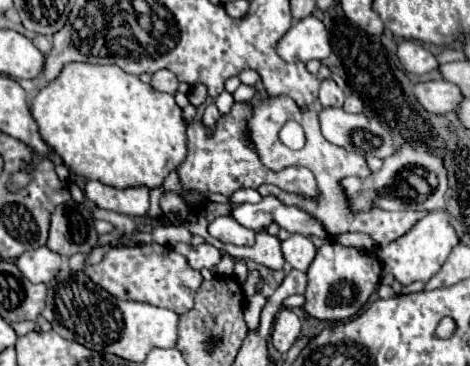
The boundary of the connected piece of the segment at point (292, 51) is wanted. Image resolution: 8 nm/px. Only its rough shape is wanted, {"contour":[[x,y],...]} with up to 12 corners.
{"contour":[[306,16],[278,40],[286,62],[330,56],[328,32]]}

